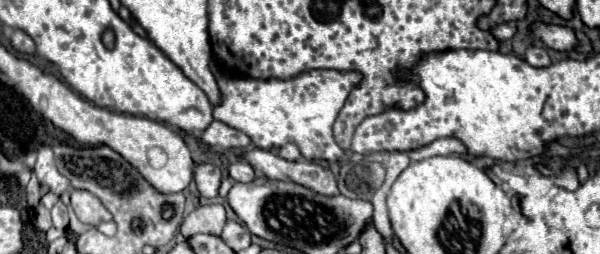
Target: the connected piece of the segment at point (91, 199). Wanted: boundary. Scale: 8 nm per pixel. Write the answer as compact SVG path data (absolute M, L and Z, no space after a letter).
M86 190L72 192L72 208L74 208L78 220L84 224L98 226L100 222L112 220L112 214L104 208L104 204L100 204L100 200Z

